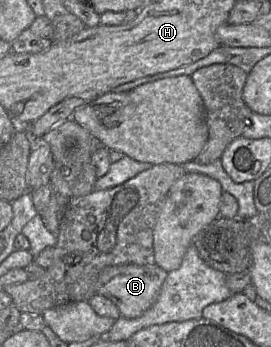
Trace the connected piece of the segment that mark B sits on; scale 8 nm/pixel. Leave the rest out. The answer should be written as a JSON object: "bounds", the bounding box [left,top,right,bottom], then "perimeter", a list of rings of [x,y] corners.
{"bounds":[96,264,167,318],"perimeter":[[[156,264],[107,266],[98,275],[96,292],[110,299],[118,307],[122,317],[136,318],[156,301],[167,274],[167,271]]]}

